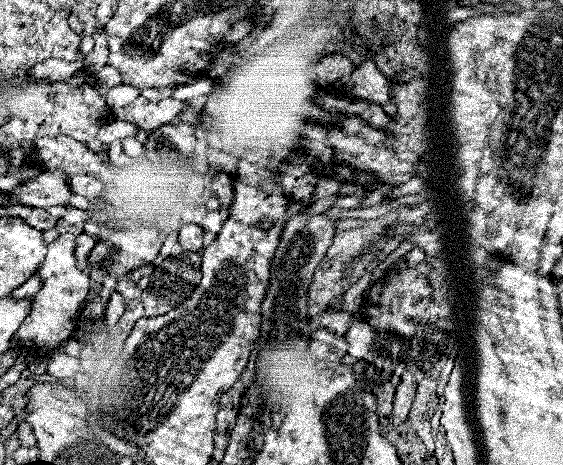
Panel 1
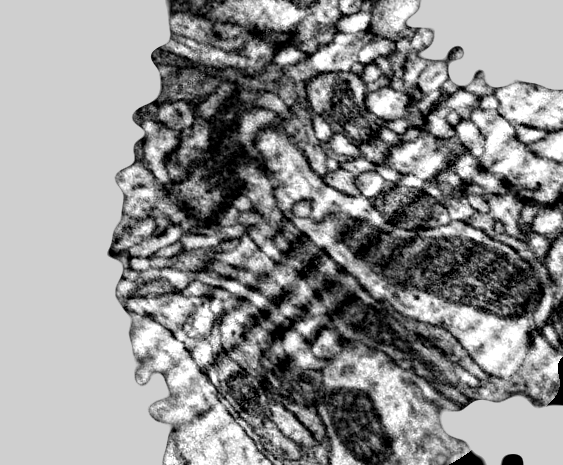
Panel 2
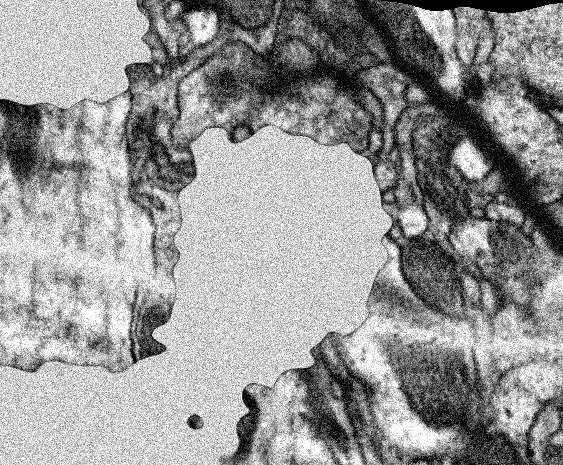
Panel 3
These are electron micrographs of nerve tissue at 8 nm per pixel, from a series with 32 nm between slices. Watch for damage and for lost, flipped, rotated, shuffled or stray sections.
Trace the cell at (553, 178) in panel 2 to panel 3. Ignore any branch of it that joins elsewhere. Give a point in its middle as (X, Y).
(557, 297)

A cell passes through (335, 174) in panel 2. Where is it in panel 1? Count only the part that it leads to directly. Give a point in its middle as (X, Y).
(215, 220)

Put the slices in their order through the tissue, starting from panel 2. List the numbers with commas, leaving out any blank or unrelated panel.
2, 1, 3

